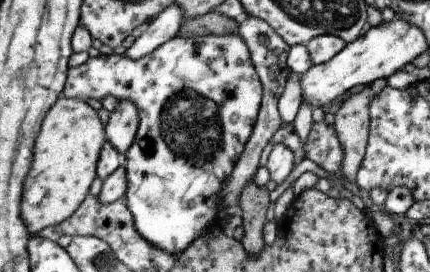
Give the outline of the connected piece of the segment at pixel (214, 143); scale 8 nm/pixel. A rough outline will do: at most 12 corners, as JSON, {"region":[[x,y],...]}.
{"region":[[243,39],[91,53],[65,98],[129,99],[124,203],[179,256],[218,216],[262,84]]}

